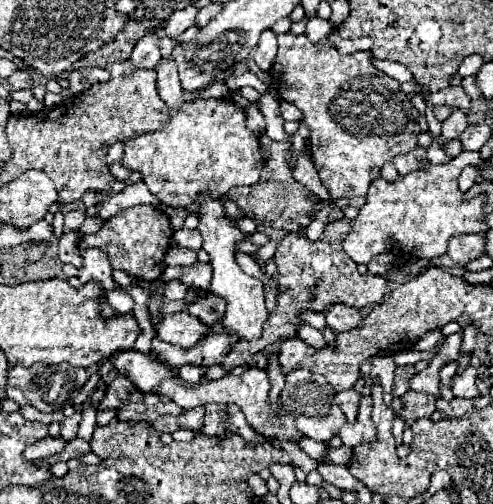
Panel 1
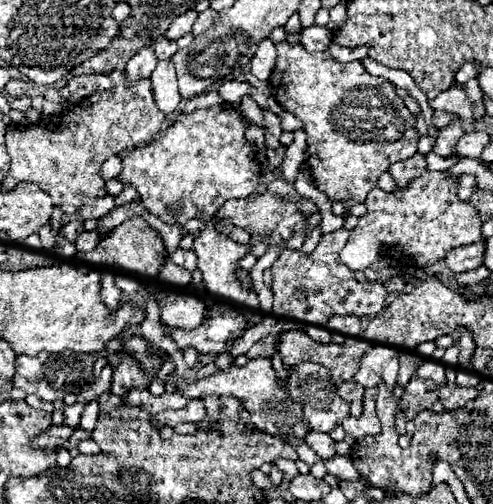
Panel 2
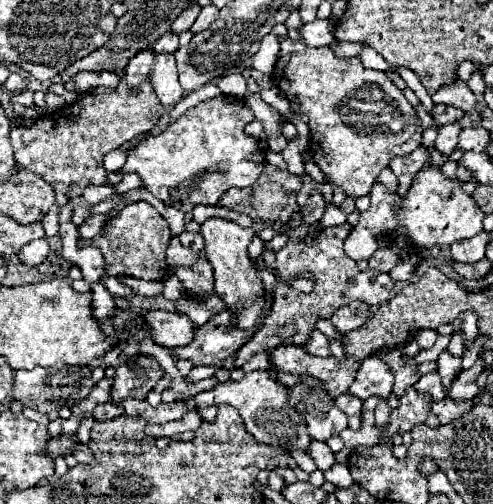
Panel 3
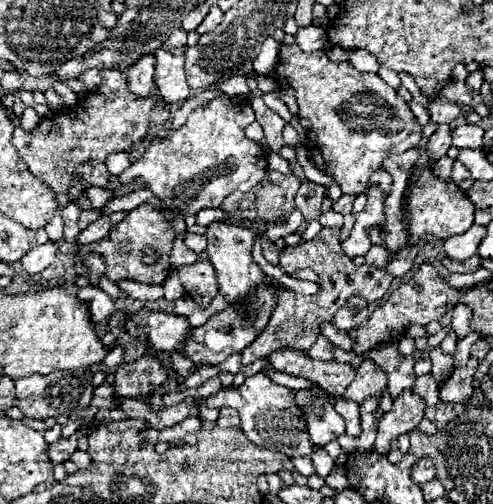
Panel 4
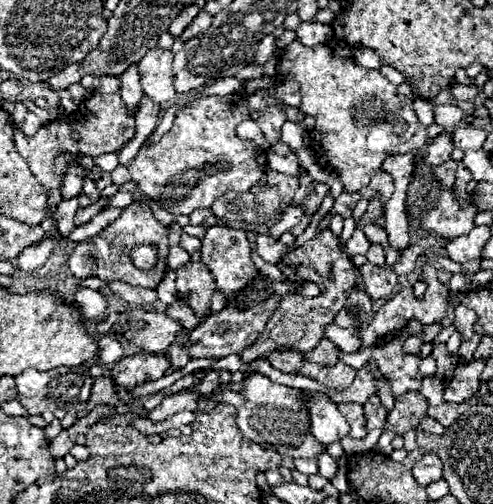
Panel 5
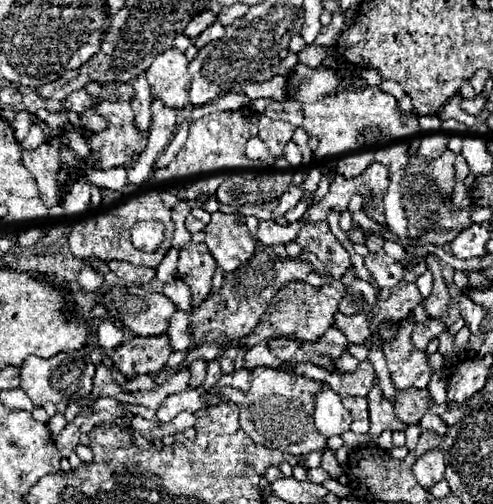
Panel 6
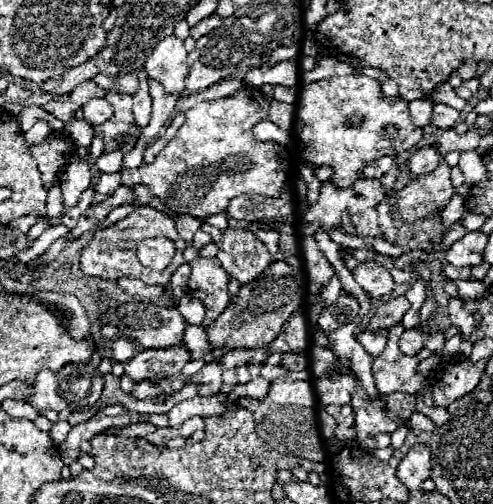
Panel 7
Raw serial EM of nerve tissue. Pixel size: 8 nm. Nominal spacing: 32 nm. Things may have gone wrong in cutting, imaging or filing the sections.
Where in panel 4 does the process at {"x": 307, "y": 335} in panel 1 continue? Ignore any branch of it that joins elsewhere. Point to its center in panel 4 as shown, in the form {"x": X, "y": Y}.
{"x": 323, "y": 351}

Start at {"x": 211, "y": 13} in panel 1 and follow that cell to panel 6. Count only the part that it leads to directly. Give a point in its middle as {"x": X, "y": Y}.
{"x": 214, "y": 32}

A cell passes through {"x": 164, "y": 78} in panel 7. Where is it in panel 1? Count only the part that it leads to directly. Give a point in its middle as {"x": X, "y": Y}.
{"x": 170, "y": 90}

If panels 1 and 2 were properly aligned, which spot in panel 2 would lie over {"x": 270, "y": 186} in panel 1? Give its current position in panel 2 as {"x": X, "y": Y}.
{"x": 267, "y": 197}

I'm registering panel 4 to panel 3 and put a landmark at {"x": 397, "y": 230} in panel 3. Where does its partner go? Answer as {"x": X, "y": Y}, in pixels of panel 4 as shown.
{"x": 392, "y": 227}

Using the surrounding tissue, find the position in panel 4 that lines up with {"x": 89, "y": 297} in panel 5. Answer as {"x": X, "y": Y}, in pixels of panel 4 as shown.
{"x": 93, "y": 298}

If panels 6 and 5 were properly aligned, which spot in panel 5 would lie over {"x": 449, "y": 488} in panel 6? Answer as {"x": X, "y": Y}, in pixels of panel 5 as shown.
{"x": 446, "y": 488}

